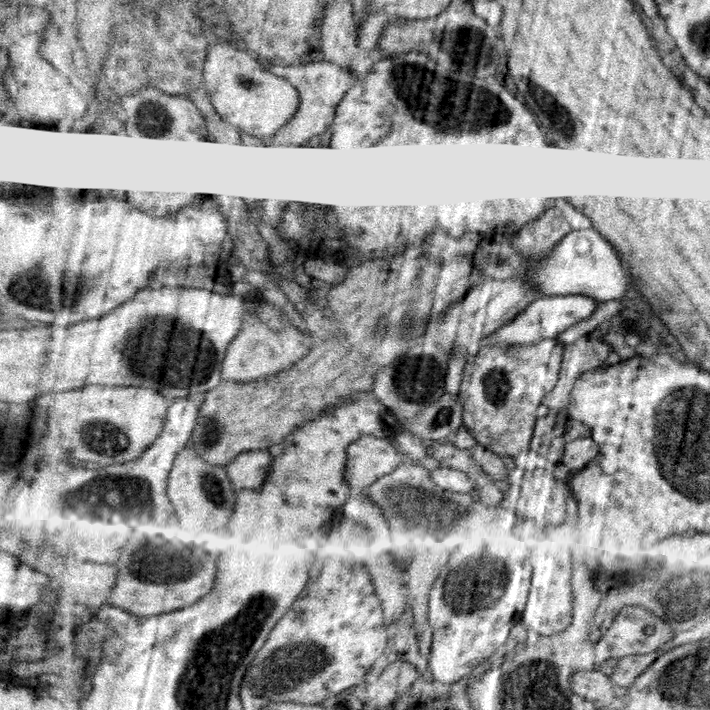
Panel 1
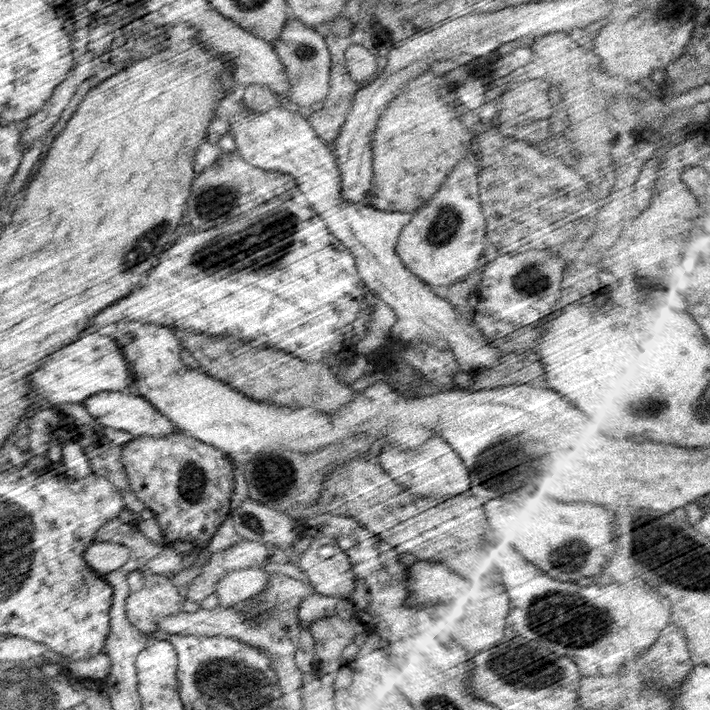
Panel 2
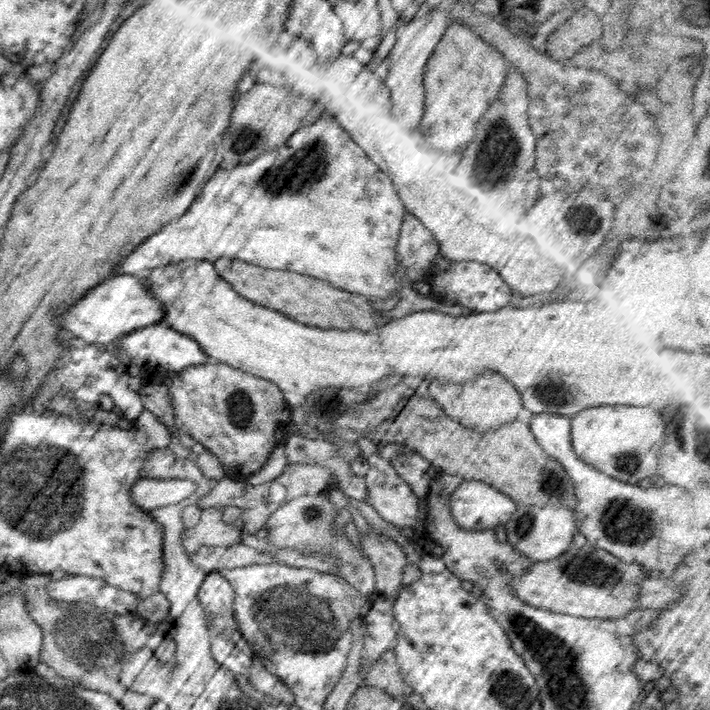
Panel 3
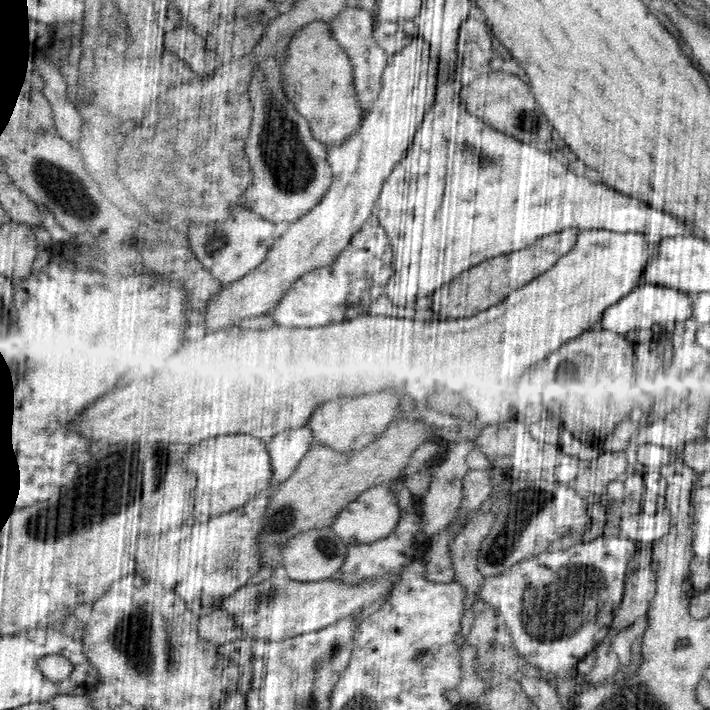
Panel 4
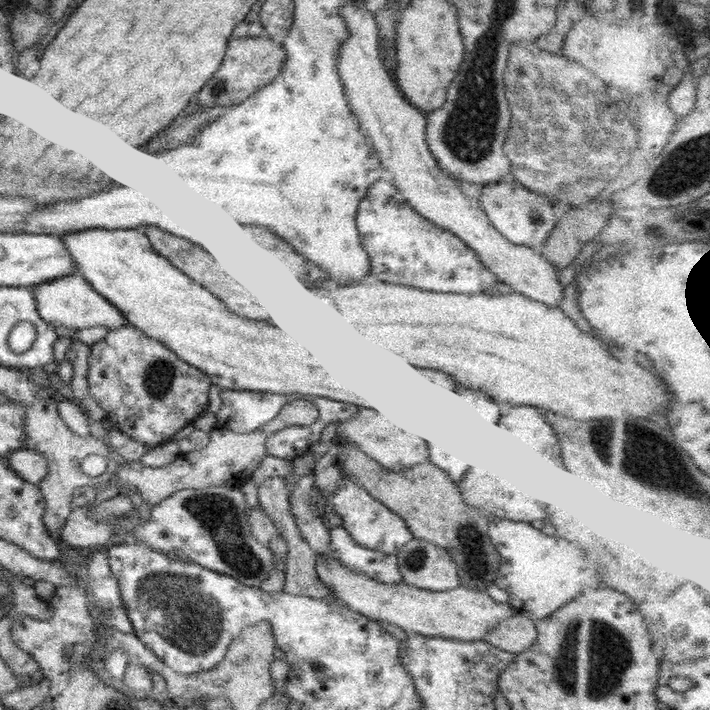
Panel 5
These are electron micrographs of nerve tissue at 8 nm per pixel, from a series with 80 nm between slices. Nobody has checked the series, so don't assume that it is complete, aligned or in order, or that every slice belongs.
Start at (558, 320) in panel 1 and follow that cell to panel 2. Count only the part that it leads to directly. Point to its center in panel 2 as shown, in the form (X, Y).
(124, 411)

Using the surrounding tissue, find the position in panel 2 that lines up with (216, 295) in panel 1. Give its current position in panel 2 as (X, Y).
(473, 396)

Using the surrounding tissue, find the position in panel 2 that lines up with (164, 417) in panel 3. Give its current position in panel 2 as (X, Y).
(112, 480)

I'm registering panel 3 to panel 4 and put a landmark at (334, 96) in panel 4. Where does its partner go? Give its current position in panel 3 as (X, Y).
(442, 102)

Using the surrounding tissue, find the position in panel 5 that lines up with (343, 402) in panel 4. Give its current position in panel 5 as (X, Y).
(429, 371)

